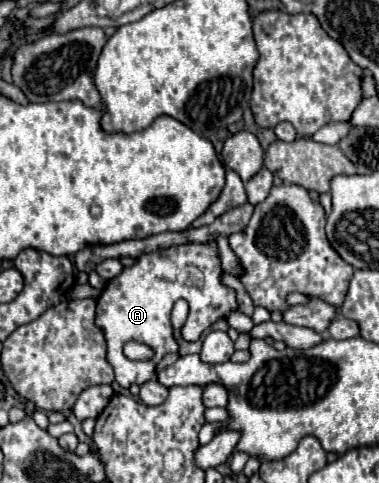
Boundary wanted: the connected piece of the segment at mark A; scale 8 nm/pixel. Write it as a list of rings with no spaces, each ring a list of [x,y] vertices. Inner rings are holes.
[[[216,242],[210,244],[186,244],[158,250],[136,258],[136,264],[124,268],[120,276],[108,282],[98,298],[96,324],[104,330],[108,342],[108,362],[114,368],[116,382],[122,388],[130,384],[144,384],[154,376],[154,366],[166,356],[178,352],[178,342],[174,338],[174,328],[170,322],[172,306],[178,298],[190,304],[188,320],[182,326],[182,338],[186,342],[200,340],[200,336],[220,318],[226,318],[236,310],[236,294],[232,288],[220,282],[220,258],[216,252]],[[128,340],[136,340],[154,350],[150,360],[130,360],[122,354],[122,346]]]

